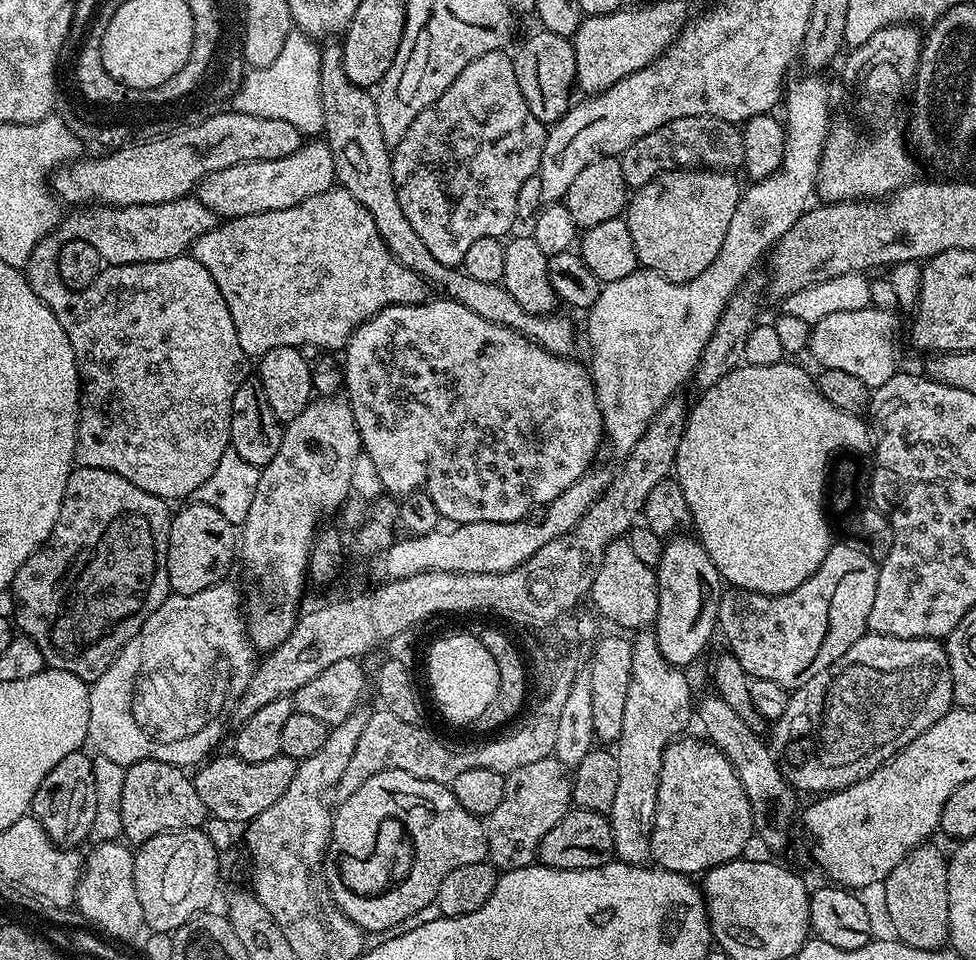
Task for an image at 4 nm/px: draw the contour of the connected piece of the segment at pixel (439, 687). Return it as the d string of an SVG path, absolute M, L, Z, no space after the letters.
M456 632L453 636L440 636L428 648L428 688L437 710L450 723L472 726L498 694L498 665L490 650L482 646L479 635Z

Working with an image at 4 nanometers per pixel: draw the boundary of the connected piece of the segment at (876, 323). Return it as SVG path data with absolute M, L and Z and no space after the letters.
M866 307L862 310L838 311L828 314L809 329L808 354L820 364L821 369L845 371L875 390L896 375L898 365L897 313L881 308Z

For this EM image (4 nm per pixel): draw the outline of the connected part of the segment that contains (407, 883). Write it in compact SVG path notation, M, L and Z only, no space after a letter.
M382 770L382 774L374 774L354 790L354 794L343 797L339 801L340 809L335 809L332 817L332 842L328 846L328 851L324 854L324 879L328 882L328 892L332 895L332 901L344 911L344 916L350 918L358 927L364 929L365 933L384 932L399 929L411 921L418 910L434 903L438 894L438 886L442 886L442 878L450 874L450 870L458 870L458 866L470 866L474 862L485 862L488 860L488 839L484 833L486 824L483 819L466 810L462 810L458 798L454 798L451 787L447 784L430 782L422 778L414 778L406 770Z

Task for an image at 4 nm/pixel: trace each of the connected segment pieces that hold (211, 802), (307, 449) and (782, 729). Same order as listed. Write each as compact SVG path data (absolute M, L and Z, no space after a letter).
M235 754L215 756L205 759L195 769L192 781L194 790L198 790L198 798L202 798L205 813L209 817L217 816L228 824L244 826L249 820L255 820L262 810L270 810L270 806L274 806L274 802L278 802L278 798L290 790L290 782L294 782L297 761L288 756L279 755L270 758L270 762L253 764Z
M328 394L313 399L306 410L298 414L298 418L283 425L284 437L278 446L278 454L274 454L272 461L260 469L249 514L238 532L238 560L239 563L244 563L244 576L248 579L246 627L253 649L260 654L274 651L292 633L301 611L300 595L304 592L304 584L306 585L308 555L321 527L320 519L343 506L344 499L352 488L356 459L361 459L362 456L360 435L352 407L347 399L340 397L339 400L338 397L336 394Z
M868 632L842 654L835 664L819 672L788 697L786 714L771 725L770 747L785 780L797 793L827 794L848 788L885 764L918 734L930 730L938 718L952 711L952 675L947 647L939 640L894 638Z

